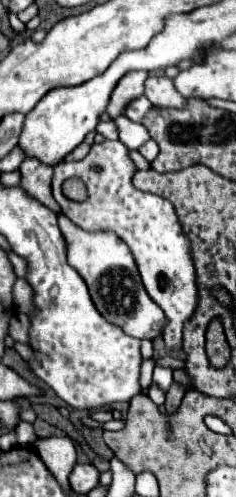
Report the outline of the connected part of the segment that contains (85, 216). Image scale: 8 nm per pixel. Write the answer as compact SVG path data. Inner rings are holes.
M103 141L93 143L91 151L81 161L63 161L53 169L51 189L53 197L59 203L61 211L81 229L115 231L131 249L141 281L149 293L149 297L163 309L167 317L167 325L163 331L163 339L167 347L181 349L181 335L185 321L193 315L197 307L197 285L195 285L195 267L189 255L189 241L181 231L179 219L175 215L173 205L167 199L137 191L133 187L135 165L127 155L127 147L121 141ZM69 177L81 177L87 185L87 199L83 203L69 201L61 193L61 185Z

